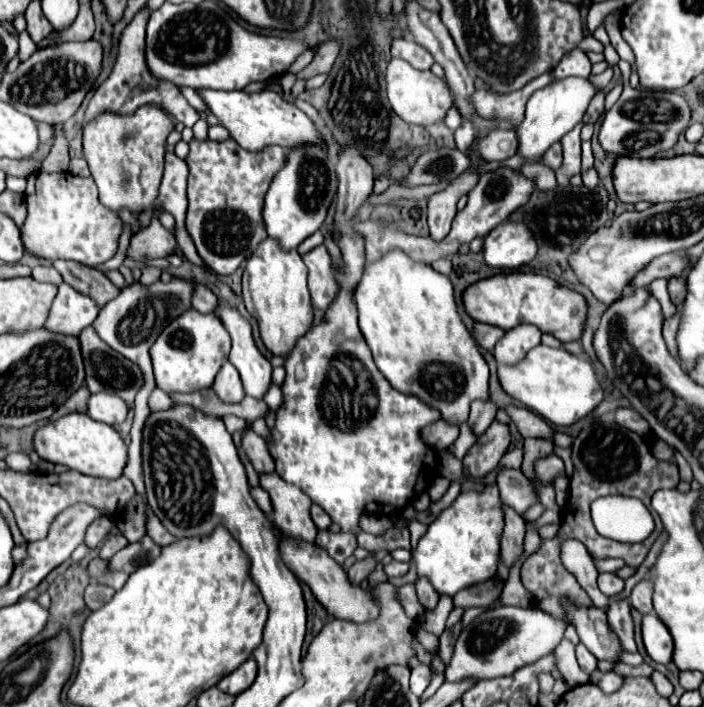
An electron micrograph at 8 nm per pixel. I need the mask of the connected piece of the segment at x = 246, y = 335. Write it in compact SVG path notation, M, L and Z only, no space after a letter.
M219 300L215 312L233 340L229 362L239 370L245 394L263 398L267 386L271 384L271 362L259 352L253 340L251 322L243 318L239 310L227 300Z

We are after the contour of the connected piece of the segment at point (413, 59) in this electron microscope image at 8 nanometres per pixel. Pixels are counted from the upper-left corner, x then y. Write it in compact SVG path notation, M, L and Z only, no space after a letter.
M407 38L393 40L393 44L391 44L391 56L393 58L403 58L403 60L411 62L411 66L415 66L417 70L429 70L431 64L435 62L433 56L429 54L429 50L425 50L417 42L409 42Z

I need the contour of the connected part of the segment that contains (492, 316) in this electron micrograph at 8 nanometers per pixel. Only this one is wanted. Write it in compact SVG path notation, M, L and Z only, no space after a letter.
M523 272L497 274L493 278L485 278L471 284L463 292L463 304L475 322L485 322L503 330L511 330L519 324L535 324L541 332L553 334L563 344L581 340L589 310L587 300L579 292L557 284L549 276Z

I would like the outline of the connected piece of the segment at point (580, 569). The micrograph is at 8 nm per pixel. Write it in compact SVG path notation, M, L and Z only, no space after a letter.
M575 538L563 540L561 542L561 562L577 578L579 586L589 594L589 598L593 600L593 606L605 610L605 606L609 604L609 598L603 596L603 592L599 592L599 588L597 588L599 572L593 564L591 554L587 552L587 548Z

